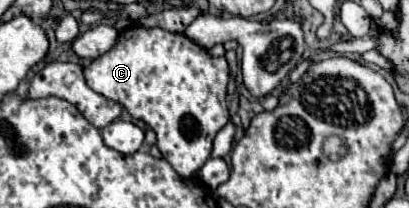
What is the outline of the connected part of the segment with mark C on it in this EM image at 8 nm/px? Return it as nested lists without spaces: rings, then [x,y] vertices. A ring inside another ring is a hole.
[[[134,25],[118,35],[116,45],[96,57],[86,69],[86,83],[110,101],[120,103],[158,135],[162,157],[182,177],[194,175],[210,157],[212,139],[230,121],[226,87],[230,67],[226,57],[212,57],[184,33]]]

